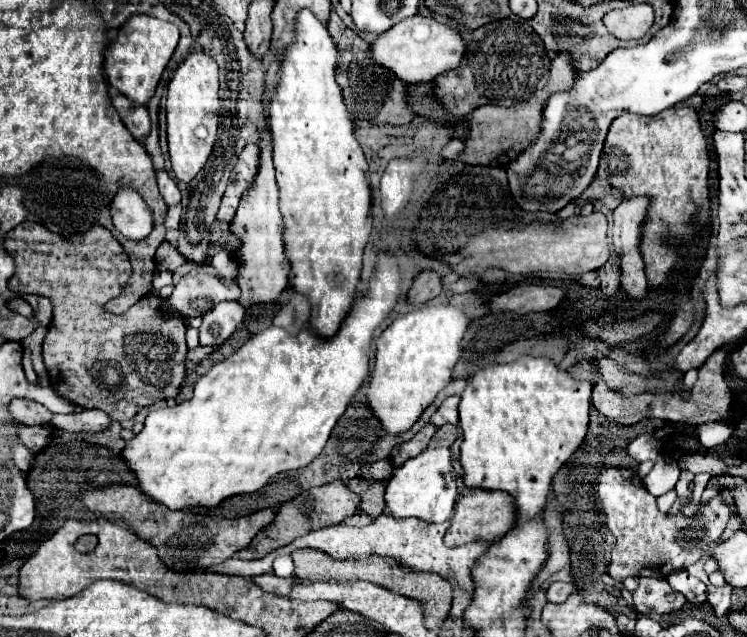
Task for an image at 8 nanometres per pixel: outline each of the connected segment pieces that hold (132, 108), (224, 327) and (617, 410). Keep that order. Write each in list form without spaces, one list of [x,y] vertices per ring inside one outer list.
[[[115,93],[111,103],[113,103],[113,107],[117,109],[121,121],[125,123],[125,127],[129,129],[129,133],[135,139],[141,139],[141,137],[149,135],[149,113],[147,113],[145,105],[133,103],[121,93]]]
[[[235,301],[217,303],[211,311],[203,315],[203,323],[199,327],[201,345],[221,345],[225,339],[231,337],[231,333],[237,329],[243,317],[245,307],[241,307],[239,303]]]
[[[597,383],[593,387],[591,403],[601,415],[609,417],[617,425],[627,425],[627,399],[623,399],[615,391],[607,389],[605,383]]]

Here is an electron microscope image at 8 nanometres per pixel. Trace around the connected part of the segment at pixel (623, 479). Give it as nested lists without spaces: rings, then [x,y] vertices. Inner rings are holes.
[[[611,467],[599,475],[597,483],[599,499],[605,507],[607,527],[615,535],[617,545],[611,551],[609,575],[617,581],[625,581],[627,577],[657,577],[663,579],[671,571],[679,571],[699,561],[705,553],[709,553],[709,543],[715,543],[723,533],[727,519],[731,517],[731,509],[723,503],[721,497],[711,499],[705,505],[699,505],[695,517],[687,519],[683,513],[677,517],[669,517],[659,513],[655,497],[645,491],[639,475],[631,469]],[[663,565],[671,565],[673,569],[659,569]]]

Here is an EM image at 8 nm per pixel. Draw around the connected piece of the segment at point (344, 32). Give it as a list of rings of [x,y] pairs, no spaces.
[[[331,11],[329,17],[329,33],[333,35],[333,41],[337,43],[339,61],[337,61],[337,85],[343,91],[345,105],[355,121],[371,121],[375,125],[405,125],[413,119],[413,115],[407,111],[405,103],[405,87],[407,83],[399,81],[391,71],[379,67],[373,63],[369,55],[369,43],[365,43],[355,31],[347,29],[335,11]]]

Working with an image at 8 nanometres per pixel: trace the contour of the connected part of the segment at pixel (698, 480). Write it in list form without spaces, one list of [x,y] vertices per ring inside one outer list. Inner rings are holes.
[[[699,473],[699,475],[695,475],[695,479],[693,479],[693,485],[695,485],[695,487],[693,487],[693,497],[695,497],[695,499],[701,497],[705,485],[709,483],[709,479],[711,479],[709,473]]]

